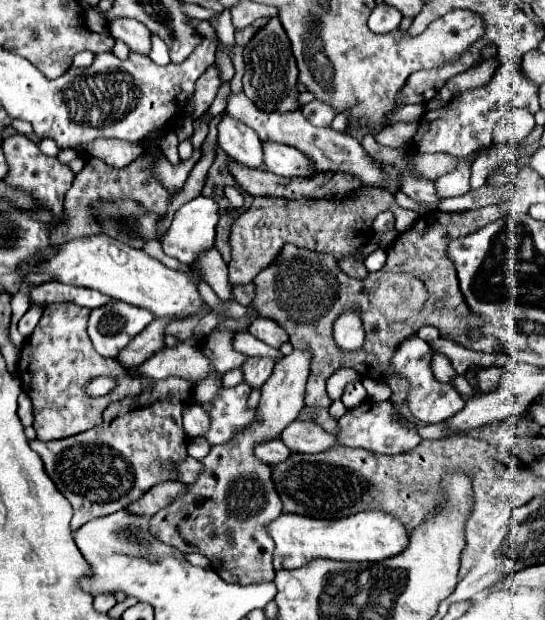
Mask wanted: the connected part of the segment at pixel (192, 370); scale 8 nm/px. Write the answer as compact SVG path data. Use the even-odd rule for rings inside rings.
M195 338L177 342L173 348L163 348L145 360L139 368L139 374L151 380L163 380L177 376L189 380L193 386L211 376L211 364L195 346Z

